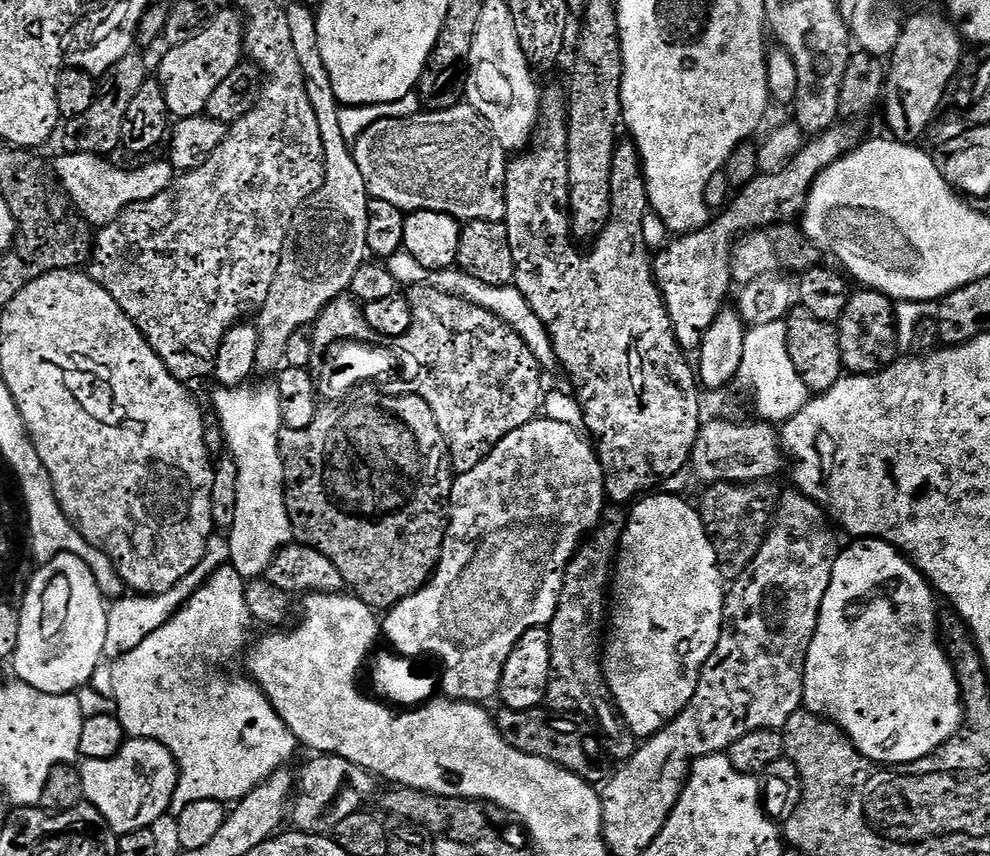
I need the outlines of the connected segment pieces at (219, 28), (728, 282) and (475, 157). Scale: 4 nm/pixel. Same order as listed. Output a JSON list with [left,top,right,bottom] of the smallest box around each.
[[158,10,245,120],[652,122,866,354],[354,102,509,223]]

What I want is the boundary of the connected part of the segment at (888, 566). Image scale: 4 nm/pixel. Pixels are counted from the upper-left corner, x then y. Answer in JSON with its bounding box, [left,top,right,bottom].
[803,538,965,766]

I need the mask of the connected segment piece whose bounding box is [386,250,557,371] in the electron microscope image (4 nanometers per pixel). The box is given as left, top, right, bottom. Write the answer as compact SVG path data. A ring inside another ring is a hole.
M403 250L396 252L393 256L387 257L386 267L388 272L396 279L397 285L415 286L427 284L430 288L437 288L446 294L468 300L474 305L490 310L499 320L506 322L507 325L510 325L521 336L523 341L530 347L530 352L534 354L541 369L548 371L557 367L556 355L553 352L552 340L549 338L547 325L544 325L541 319L530 310L525 296L514 286L490 286L489 283L482 282L481 279L476 279L465 272L457 270L455 267L429 271L429 269L419 264L412 255Z

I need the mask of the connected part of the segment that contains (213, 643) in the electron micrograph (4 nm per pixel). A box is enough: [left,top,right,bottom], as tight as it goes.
[90,566,298,814]

